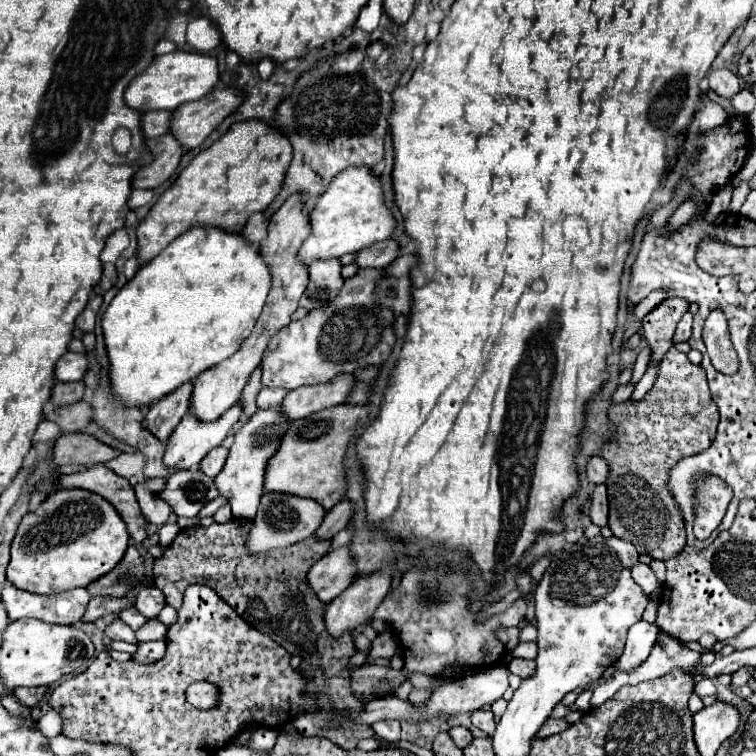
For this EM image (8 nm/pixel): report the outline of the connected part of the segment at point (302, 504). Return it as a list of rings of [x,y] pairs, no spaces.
[[[264,494],[256,512],[256,518],[252,520],[250,536],[246,538],[246,550],[250,554],[262,554],[270,552],[274,548],[286,548],[300,540],[310,538],[316,528],[322,524],[326,510],[316,504],[314,500],[288,496],[288,494]]]

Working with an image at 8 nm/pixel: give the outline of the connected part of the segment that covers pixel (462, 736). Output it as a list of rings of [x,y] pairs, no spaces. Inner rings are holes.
[[[462,726],[450,728],[448,734],[450,734],[450,738],[454,740],[454,744],[456,744],[458,748],[466,748],[466,746],[472,742],[472,734],[470,734],[470,730],[468,730],[468,728],[462,728]]]

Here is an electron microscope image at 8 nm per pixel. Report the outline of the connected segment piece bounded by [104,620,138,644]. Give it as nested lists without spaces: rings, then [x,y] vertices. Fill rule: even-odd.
[[[116,620],[114,624],[110,624],[104,634],[110,638],[110,640],[124,640],[124,642],[130,642],[130,644],[138,644],[136,636],[134,636],[134,630],[130,626],[126,626],[122,620]]]

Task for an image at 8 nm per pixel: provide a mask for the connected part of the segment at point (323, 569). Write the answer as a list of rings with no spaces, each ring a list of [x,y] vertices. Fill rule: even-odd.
[[[338,548],[324,558],[320,558],[308,572],[308,580],[312,584],[312,592],[328,604],[334,600],[342,590],[352,584],[356,574],[356,564],[346,548]]]

